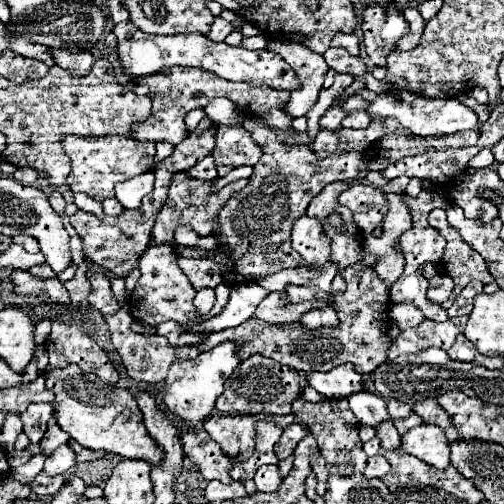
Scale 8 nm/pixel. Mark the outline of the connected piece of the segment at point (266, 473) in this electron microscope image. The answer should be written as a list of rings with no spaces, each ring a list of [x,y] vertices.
[[[263,465],[263,467],[259,467],[259,471],[255,473],[253,481],[255,481],[255,485],[257,485],[257,491],[269,491],[269,493],[273,493],[273,491],[277,491],[279,485],[283,483],[283,477],[281,477],[277,465]]]

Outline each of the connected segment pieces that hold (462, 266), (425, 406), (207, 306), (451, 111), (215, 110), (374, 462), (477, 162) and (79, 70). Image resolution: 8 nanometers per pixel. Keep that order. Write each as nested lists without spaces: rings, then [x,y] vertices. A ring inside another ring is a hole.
[[[433,209],[429,213],[429,225],[447,239],[447,247],[445,247],[443,261],[441,261],[441,271],[449,273],[449,277],[455,281],[455,289],[453,289],[453,295],[443,303],[445,309],[451,307],[455,295],[459,295],[467,287],[469,281],[480,278],[479,280],[484,285],[495,281],[487,269],[485,260],[467,243],[463,243],[457,229],[453,229],[447,223],[445,209]]]
[[[423,399],[423,401],[415,401],[413,403],[413,411],[419,413],[423,417],[423,423],[435,423],[439,425],[449,441],[457,441],[459,431],[455,429],[451,417],[447,417],[447,413],[443,411],[443,407],[437,403],[437,399]]]
[[[201,289],[195,295],[195,309],[201,311],[201,315],[207,315],[215,303],[215,291],[213,289]]]
[[[363,89],[361,95],[371,103],[369,107],[369,117],[371,119],[387,119],[393,117],[397,119],[405,129],[409,129],[413,135],[419,137],[433,137],[433,135],[451,135],[457,131],[467,131],[467,129],[479,129],[479,117],[477,113],[459,103],[457,99],[429,99],[429,97],[419,97],[409,91],[387,91],[387,93],[373,93],[369,89]]]
[[[215,99],[205,107],[205,113],[215,121],[215,125],[241,125],[245,115],[235,109],[235,105],[227,99]]]
[[[377,453],[377,455],[369,457],[367,467],[365,467],[365,471],[363,471],[363,475],[365,475],[367,479],[383,477],[383,475],[387,475],[387,473],[389,473],[389,461],[387,461],[381,453]]]
[[[484,148],[469,161],[469,169],[473,171],[479,171],[479,169],[485,169],[485,167],[491,167],[495,163],[493,159],[493,153],[489,151],[489,148]]]
[[[51,49],[51,51],[53,51],[55,63],[61,69],[65,69],[67,73],[71,73],[73,77],[87,75],[95,61],[95,57],[91,53],[67,53],[67,51],[59,51],[59,49]]]

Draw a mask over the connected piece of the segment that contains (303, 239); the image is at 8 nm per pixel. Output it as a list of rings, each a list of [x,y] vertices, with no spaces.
[[[301,215],[293,223],[291,241],[293,241],[293,249],[305,259],[307,265],[319,267],[329,259],[331,239],[327,237],[321,221],[313,217]]]

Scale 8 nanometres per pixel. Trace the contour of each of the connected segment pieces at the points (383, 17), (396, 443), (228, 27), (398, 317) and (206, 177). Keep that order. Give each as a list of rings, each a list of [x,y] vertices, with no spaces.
[[[393,5],[365,7],[361,13],[363,45],[375,65],[385,65],[387,55],[395,49],[395,41],[407,33],[407,21],[403,13]]]
[[[385,421],[377,429],[377,437],[381,439],[381,449],[385,451],[401,451],[401,435],[397,433],[391,421]]]
[[[215,17],[215,23],[211,25],[211,31],[207,33],[207,37],[211,37],[211,41],[223,41],[231,31],[233,31],[233,25],[229,21]]]
[[[409,303],[391,305],[391,317],[397,321],[399,329],[415,327],[415,325],[419,325],[425,319],[425,315],[415,305],[409,305]]]
[[[205,157],[203,161],[199,161],[199,165],[191,167],[187,171],[187,177],[197,179],[197,181],[215,181],[219,175],[217,175],[217,167],[213,163],[213,157]]]

